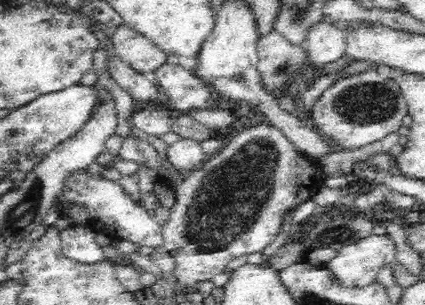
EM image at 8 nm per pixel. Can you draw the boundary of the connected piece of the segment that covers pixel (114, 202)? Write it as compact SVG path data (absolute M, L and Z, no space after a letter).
M83 170L77 172L61 192L67 201L87 207L90 214L89 225L96 233L115 240L127 240L133 242L135 246L147 246L152 250L164 248L163 226L157 223L151 211L134 202L118 182L109 181L100 175L93 175Z

